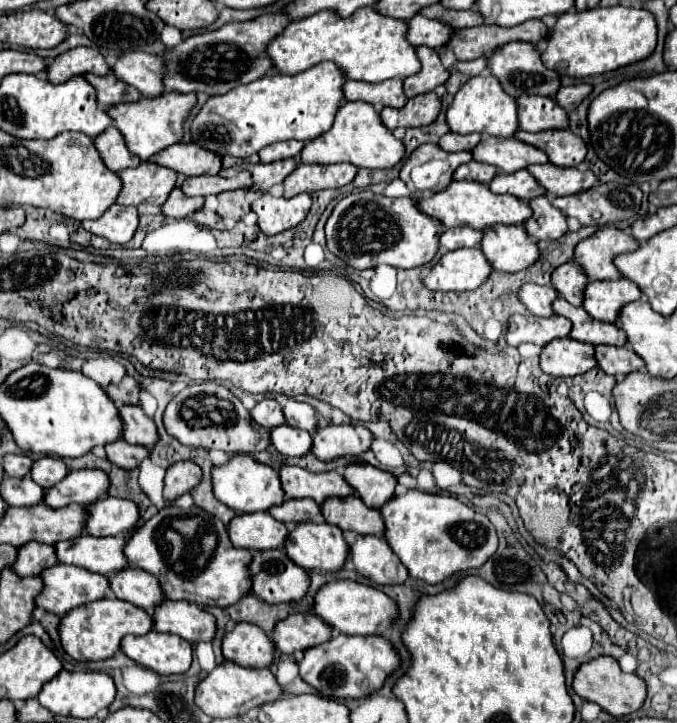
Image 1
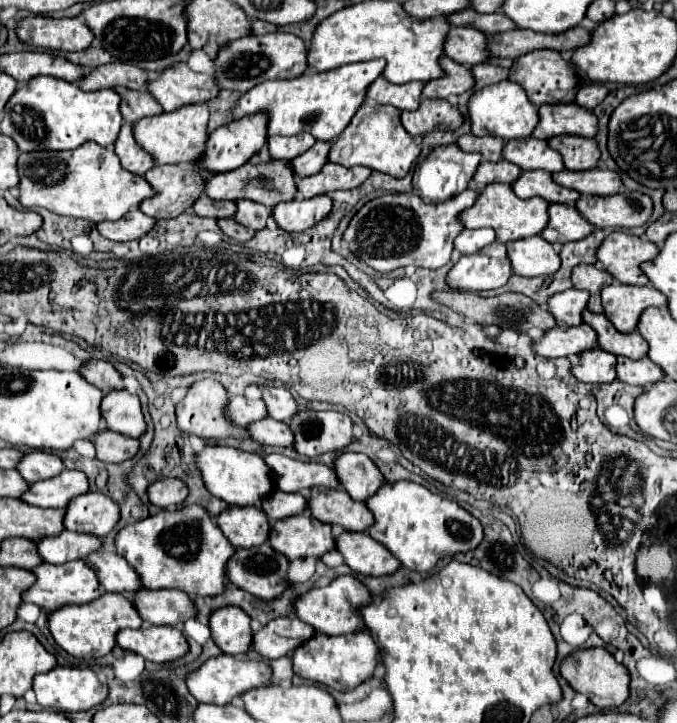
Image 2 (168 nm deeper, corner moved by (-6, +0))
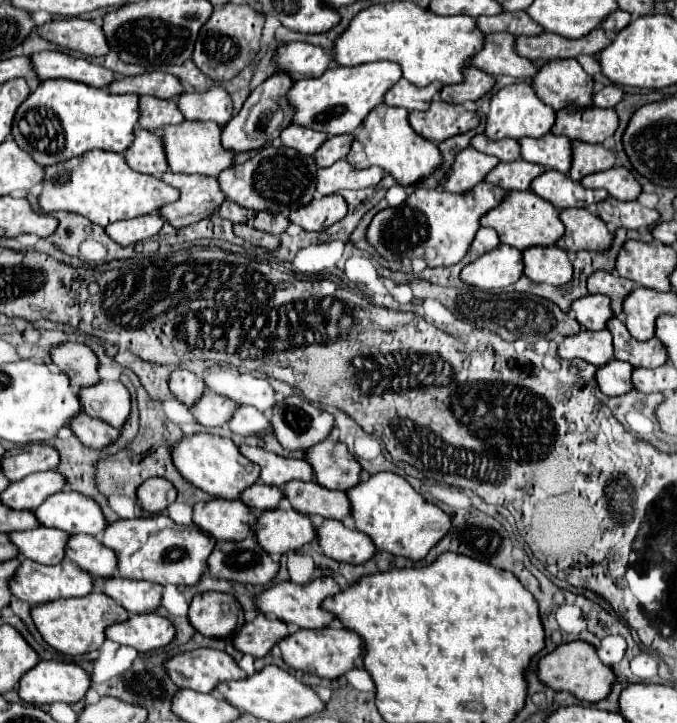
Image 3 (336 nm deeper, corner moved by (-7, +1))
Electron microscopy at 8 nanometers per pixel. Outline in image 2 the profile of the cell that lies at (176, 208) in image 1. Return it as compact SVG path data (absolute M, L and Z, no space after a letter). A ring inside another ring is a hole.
M201 196L193 206L197 216L209 216L209 218L235 218L237 204L229 200L211 200L209 196Z

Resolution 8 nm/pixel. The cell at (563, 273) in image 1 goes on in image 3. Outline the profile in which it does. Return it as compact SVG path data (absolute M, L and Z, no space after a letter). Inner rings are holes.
M598 271L590 275L588 281L588 293L602 293L610 297L610 307L614 309L614 315L622 313L622 299L636 287L634 281L618 277L610 271Z

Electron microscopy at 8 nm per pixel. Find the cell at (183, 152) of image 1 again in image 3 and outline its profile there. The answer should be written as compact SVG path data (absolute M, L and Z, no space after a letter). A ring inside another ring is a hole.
M274 73L270 79L266 79L260 87L256 87L250 97L246 99L244 107L238 115L230 119L230 123L222 129L222 147L230 149L234 153L248 153L262 149L268 141L276 139L282 129L286 129L292 121L292 109L286 103L286 93L292 87L290 77L282 77L282 73Z

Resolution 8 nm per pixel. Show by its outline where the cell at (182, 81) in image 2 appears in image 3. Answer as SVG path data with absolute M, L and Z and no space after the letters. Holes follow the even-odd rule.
M222 85L178 95L178 109L190 121L214 121L220 127L232 119L232 101Z

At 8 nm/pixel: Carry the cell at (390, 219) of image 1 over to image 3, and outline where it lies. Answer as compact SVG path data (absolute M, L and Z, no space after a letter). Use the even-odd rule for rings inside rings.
M484 181L482 185L476 185L470 193L458 195L446 193L442 189L418 187L400 207L380 209L372 217L366 229L366 241L386 261L424 257L434 267L454 265L468 253L468 247L480 227L480 217L496 207L504 195L504 189Z

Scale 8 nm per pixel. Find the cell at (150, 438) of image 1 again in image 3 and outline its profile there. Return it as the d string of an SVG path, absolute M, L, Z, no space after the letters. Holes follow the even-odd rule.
M100 381L94 387L80 391L84 413L122 429L130 417L130 393L120 381Z

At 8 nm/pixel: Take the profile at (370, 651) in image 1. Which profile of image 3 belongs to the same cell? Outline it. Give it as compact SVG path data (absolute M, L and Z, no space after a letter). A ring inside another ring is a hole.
M326 627L318 631L306 631L298 629L292 635L288 635L284 641L278 643L282 651L282 659L288 667L294 667L296 671L304 671L308 675L318 675L324 679L338 679L350 669L356 667L356 663L362 659L364 647L362 641L356 637L354 631L350 629L336 629L336 627Z

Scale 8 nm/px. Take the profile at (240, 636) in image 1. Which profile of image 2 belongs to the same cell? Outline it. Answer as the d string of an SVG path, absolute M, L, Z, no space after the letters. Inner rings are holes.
M237 606L217 608L209 618L213 642L231 656L251 648L251 618Z

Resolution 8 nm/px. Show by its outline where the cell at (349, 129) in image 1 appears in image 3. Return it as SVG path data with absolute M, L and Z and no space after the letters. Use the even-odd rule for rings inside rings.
M388 105L374 107L366 117L366 121L362 121L362 125L354 133L354 145L350 147L346 159L356 169L378 165L388 175L392 175L402 187L426 179L442 161L438 147L428 139L416 135L414 129L408 125L408 111L400 107L388 107Z

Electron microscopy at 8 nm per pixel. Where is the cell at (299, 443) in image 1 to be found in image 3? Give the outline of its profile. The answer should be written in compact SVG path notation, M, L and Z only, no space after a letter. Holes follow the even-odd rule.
M240 405L238 411L234 413L234 417L230 419L228 427L238 435L264 437L264 435L272 433L270 421L266 419L266 415L262 415L258 409L254 409L250 405Z

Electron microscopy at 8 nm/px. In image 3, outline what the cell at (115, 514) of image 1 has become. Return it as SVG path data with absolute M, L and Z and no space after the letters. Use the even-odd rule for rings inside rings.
M74 491L50 495L34 513L40 525L62 529L70 535L100 535L108 525L102 507L94 499Z

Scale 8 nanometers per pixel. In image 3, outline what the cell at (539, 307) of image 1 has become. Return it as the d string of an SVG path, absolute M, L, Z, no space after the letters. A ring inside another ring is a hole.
M586 295L578 297L570 305L570 317L574 317L584 329L598 331L606 327L606 321L612 317L610 299L606 295Z

